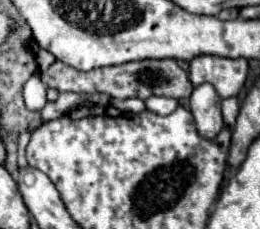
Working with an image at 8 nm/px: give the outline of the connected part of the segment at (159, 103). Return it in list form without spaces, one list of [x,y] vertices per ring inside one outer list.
[[[148,97],[146,99],[146,109],[154,111],[154,113],[172,113],[174,109],[178,107],[178,101],[176,99],[170,99],[170,97]]]

